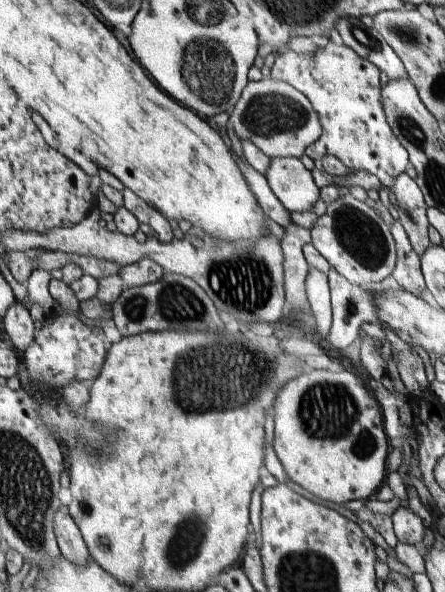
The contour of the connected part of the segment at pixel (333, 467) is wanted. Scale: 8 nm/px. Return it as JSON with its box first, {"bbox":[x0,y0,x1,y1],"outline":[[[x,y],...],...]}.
{"bbox":[273,370,390,504],"outline":[[[312,370],[301,374],[297,379],[292,379],[285,385],[285,389],[281,389],[281,397],[277,397],[277,401],[273,403],[275,409],[274,416],[274,437],[273,445],[275,453],[283,465],[287,477],[301,485],[305,491],[313,493],[315,497],[323,499],[323,501],[334,501],[335,503],[344,504],[346,501],[353,501],[354,499],[372,499],[376,492],[385,484],[387,476],[387,456],[390,440],[385,433],[384,418],[382,416],[382,408],[380,407],[374,393],[363,383],[362,379],[357,377],[354,373],[347,370],[335,373],[327,370]]]}

